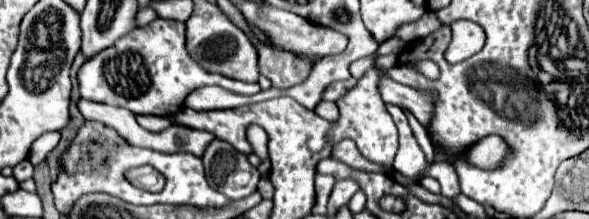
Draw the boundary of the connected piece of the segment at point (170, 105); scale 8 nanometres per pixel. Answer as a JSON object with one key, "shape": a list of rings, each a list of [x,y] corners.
{"shape":[[[161,17],[145,27],[129,31],[109,49],[97,53],[97,57],[89,57],[89,61],[81,65],[77,81],[83,99],[125,107],[135,115],[161,117],[173,117],[183,107],[187,95],[205,85],[219,85],[241,95],[255,95],[261,91],[257,83],[243,83],[201,69],[185,49],[185,23]]]}

